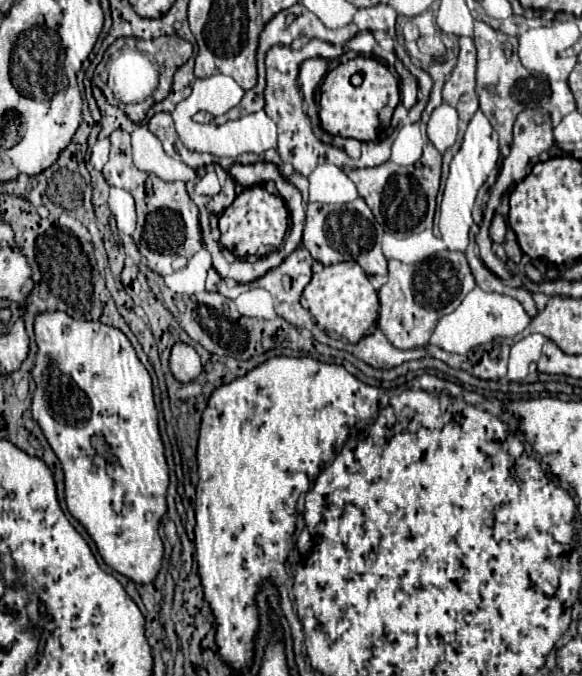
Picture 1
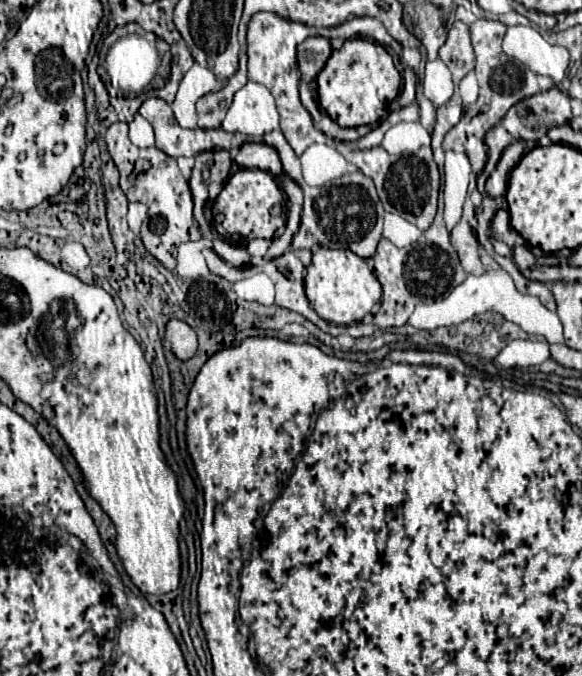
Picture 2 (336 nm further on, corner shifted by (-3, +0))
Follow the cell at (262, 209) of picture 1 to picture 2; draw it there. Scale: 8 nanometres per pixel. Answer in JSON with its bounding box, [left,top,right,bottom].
[213,169,285,245]

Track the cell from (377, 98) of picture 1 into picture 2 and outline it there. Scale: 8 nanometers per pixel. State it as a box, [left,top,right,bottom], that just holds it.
[317,39,401,127]

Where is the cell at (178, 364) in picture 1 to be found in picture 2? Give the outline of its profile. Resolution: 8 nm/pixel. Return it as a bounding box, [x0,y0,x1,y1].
[165,319,197,361]

